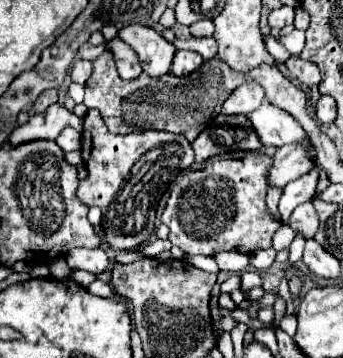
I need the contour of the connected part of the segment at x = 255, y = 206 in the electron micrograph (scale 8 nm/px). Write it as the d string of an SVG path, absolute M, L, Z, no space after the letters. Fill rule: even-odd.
M251 153L245 159L217 159L201 169L181 173L171 185L171 195L161 215L161 221L169 227L169 241L185 255L269 249L271 237L281 225L271 219L265 207L265 169L269 169L269 157Z

